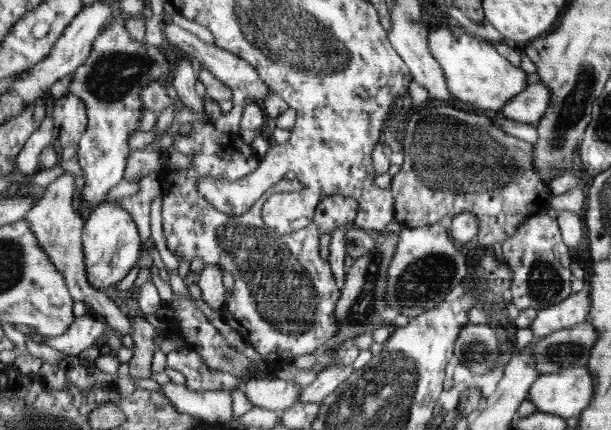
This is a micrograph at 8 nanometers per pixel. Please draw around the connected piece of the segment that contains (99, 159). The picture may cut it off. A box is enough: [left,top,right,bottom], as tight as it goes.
[68,20,172,212]

